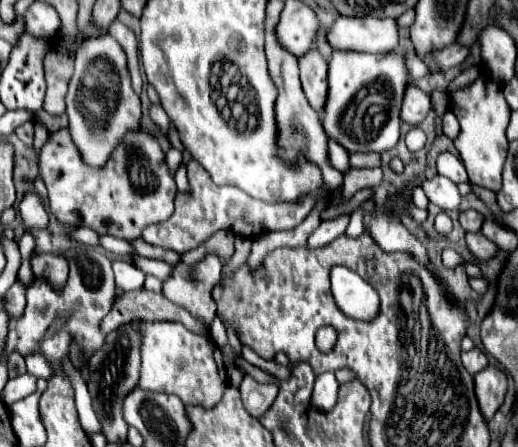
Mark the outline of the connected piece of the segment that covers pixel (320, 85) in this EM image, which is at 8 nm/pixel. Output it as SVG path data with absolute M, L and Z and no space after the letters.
M310 48L310 54L306 54L306 58L298 58L298 62L304 94L310 106L322 114L328 100L328 64L314 48Z

